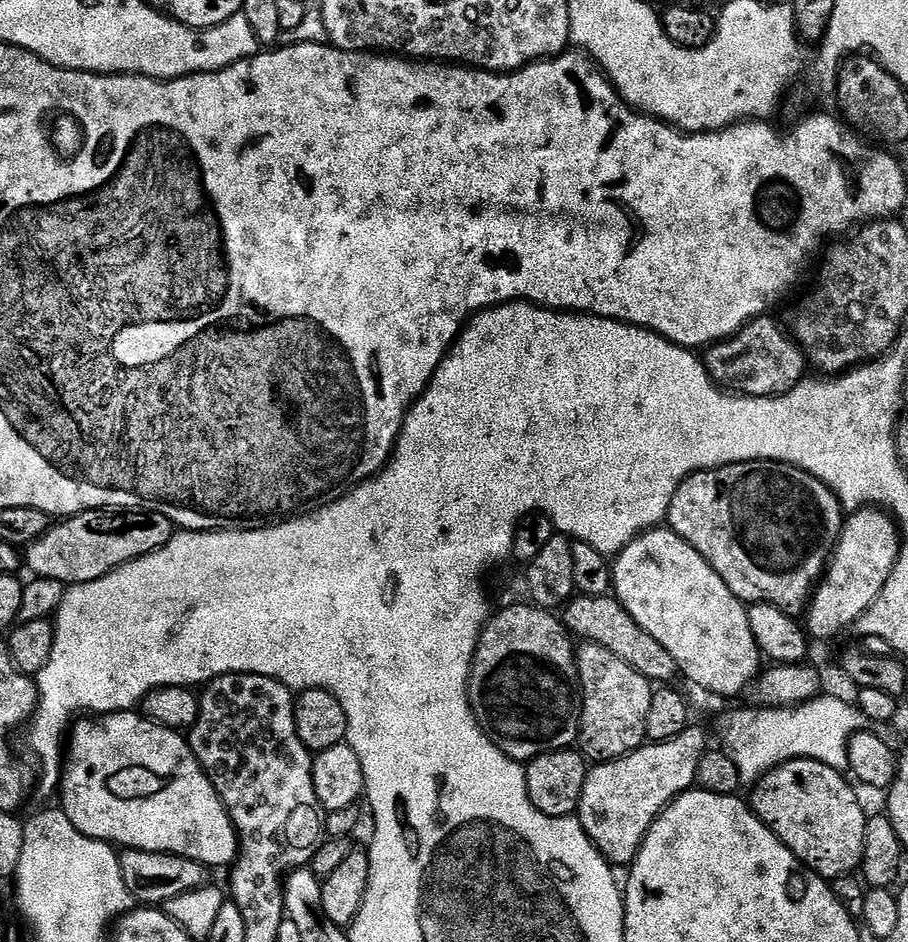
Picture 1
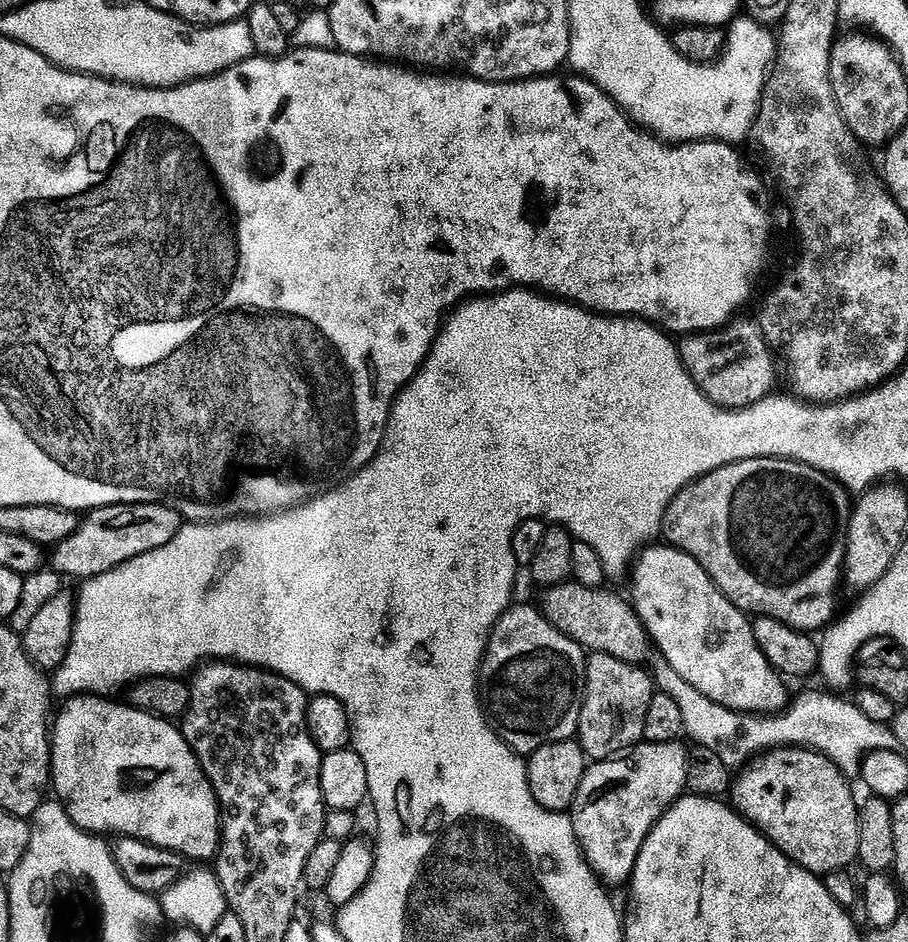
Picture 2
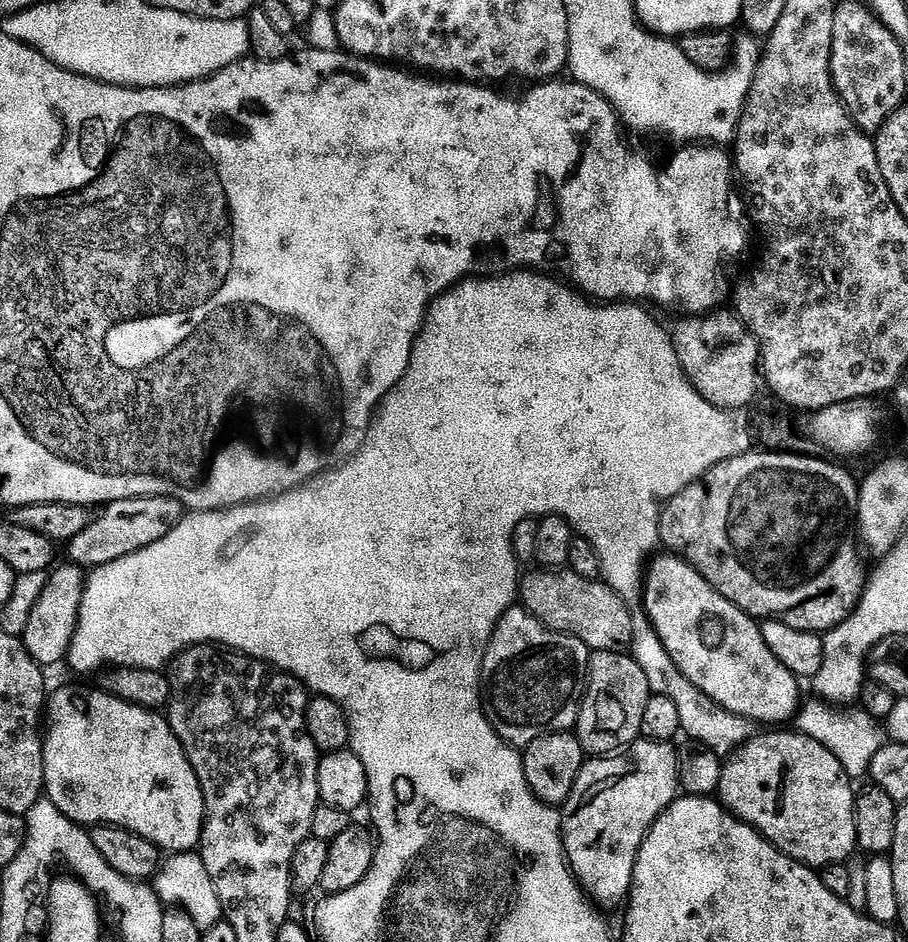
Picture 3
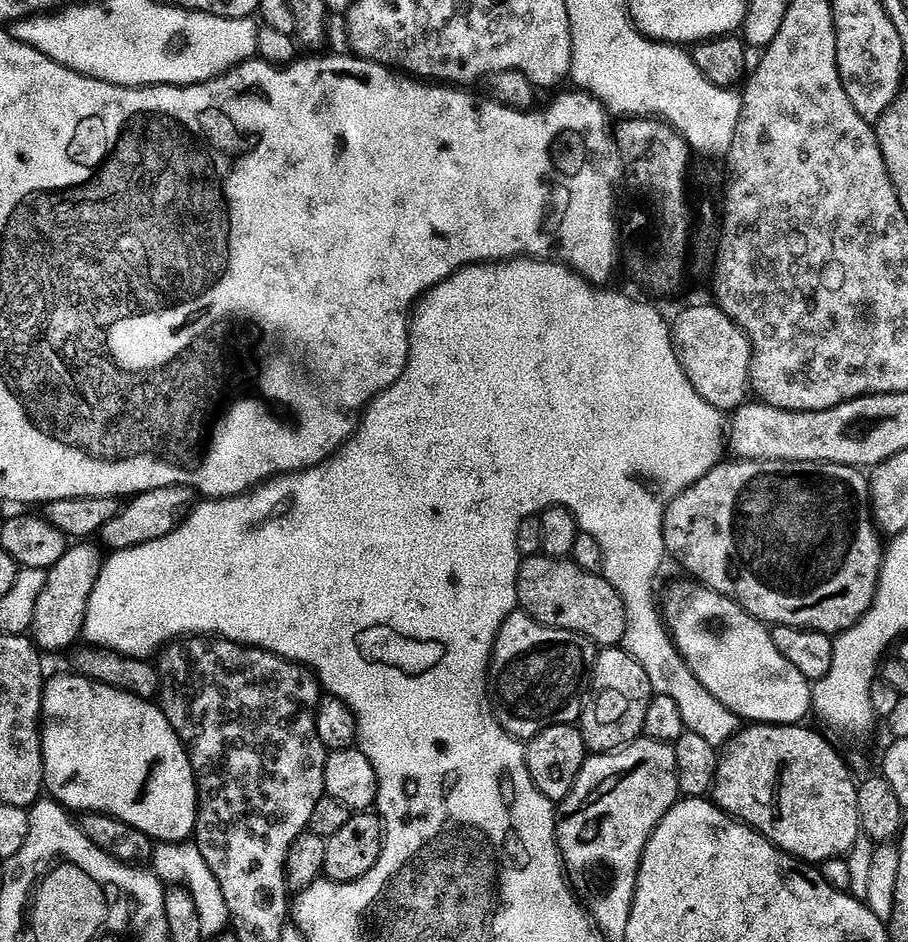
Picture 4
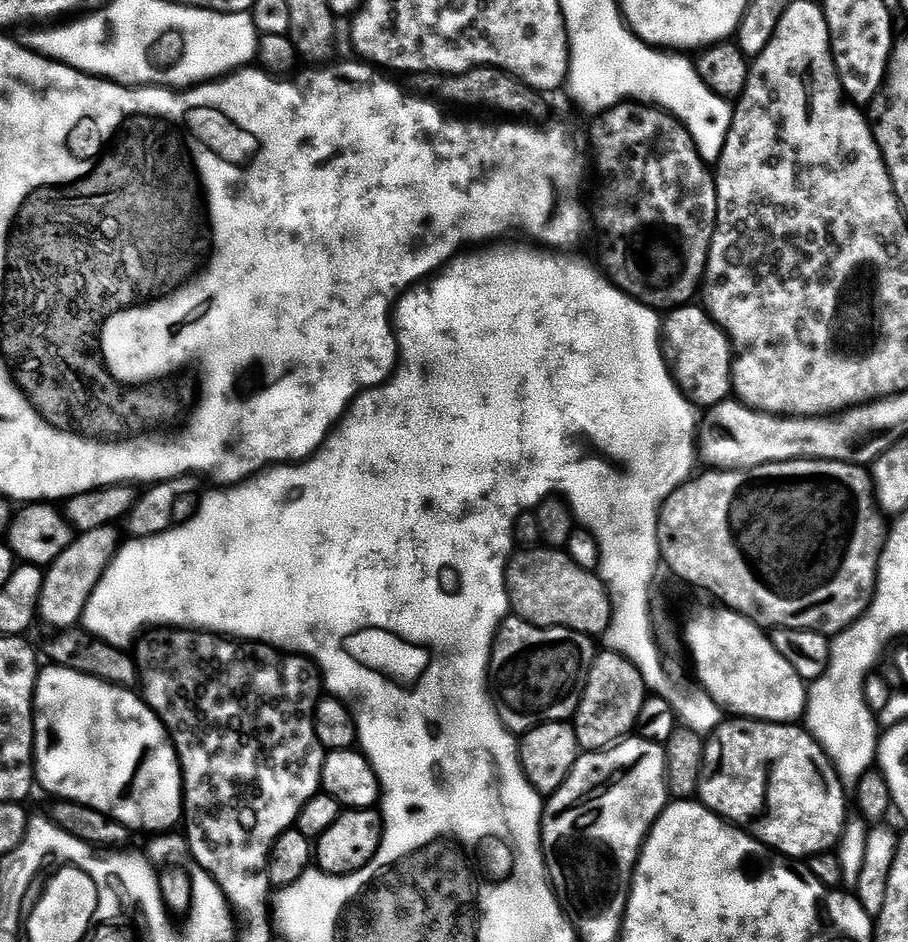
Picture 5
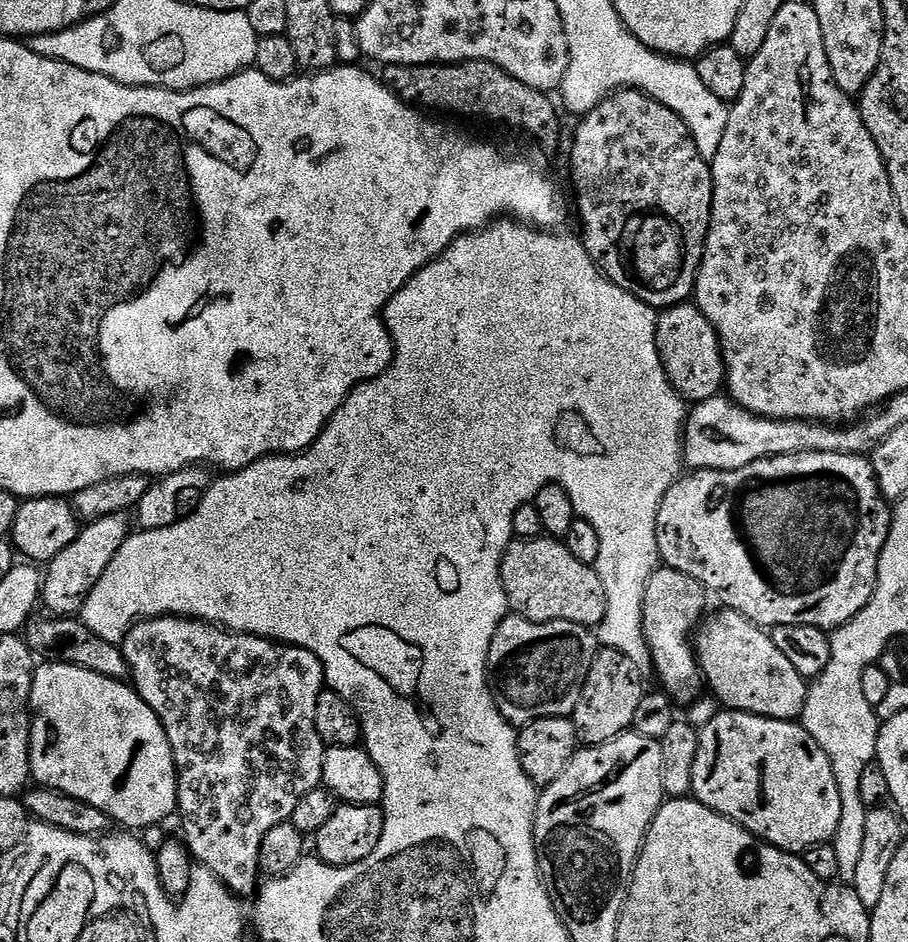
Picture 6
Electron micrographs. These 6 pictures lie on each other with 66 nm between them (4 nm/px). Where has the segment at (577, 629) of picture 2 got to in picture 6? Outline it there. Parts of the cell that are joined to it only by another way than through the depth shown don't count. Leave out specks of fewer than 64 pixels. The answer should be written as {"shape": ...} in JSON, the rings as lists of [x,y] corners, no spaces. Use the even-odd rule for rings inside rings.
{"shape":[[[537,538],[535,540],[513,539],[500,563],[500,581],[508,599],[509,609],[519,619],[528,620],[532,624],[546,622],[574,622],[593,630],[599,629],[606,618],[608,603],[606,602],[606,586],[602,586],[602,578],[595,567],[586,562],[578,562],[574,554],[570,554],[567,543],[556,538]]]}

